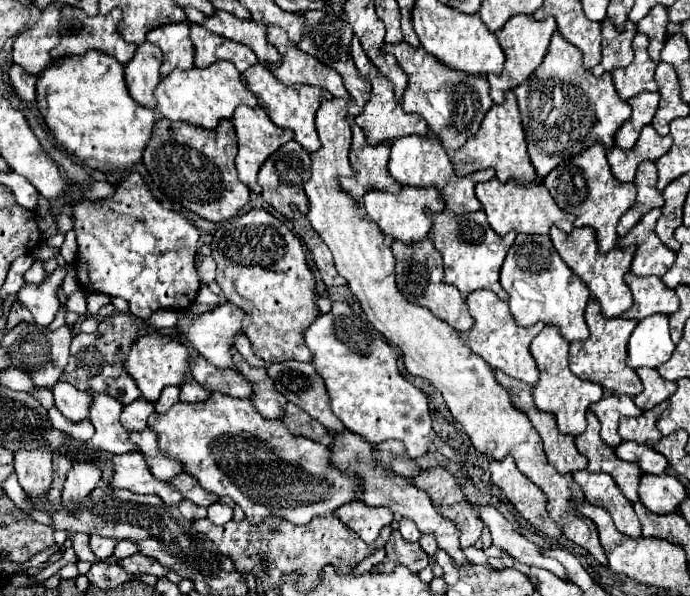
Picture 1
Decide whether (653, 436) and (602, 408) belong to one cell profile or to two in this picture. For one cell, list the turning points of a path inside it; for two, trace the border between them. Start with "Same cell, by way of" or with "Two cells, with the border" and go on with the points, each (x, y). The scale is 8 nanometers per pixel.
Two cells, with the border (624, 440), (619, 435), (618, 432), (618, 426), (619, 423), (622, 421), (622, 418), (639, 417), (639, 415), (643, 414), (643, 411)

